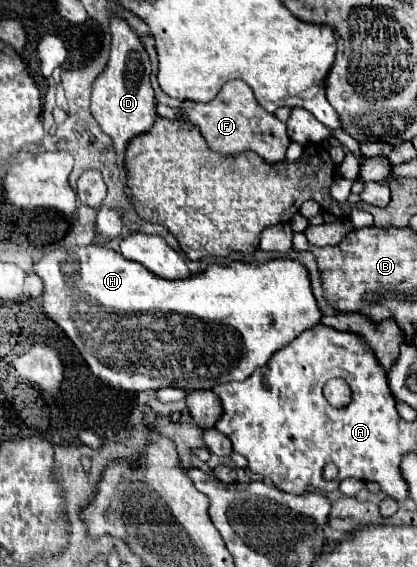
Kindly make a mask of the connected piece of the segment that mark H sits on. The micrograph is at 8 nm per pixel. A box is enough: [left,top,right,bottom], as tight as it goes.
[32,245,322,393]

